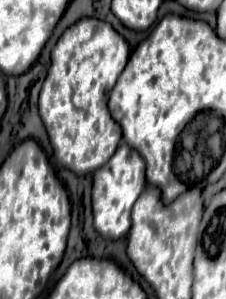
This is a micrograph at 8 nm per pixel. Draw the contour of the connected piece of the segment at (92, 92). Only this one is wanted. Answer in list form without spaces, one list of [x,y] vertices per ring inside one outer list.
[[[80,18],[76,24],[68,26],[50,54],[52,64],[48,68],[48,76],[40,90],[38,112],[46,126],[46,132],[50,136],[50,144],[52,144],[56,162],[62,164],[64,168],[76,172],[78,176],[84,176],[84,174],[94,172],[100,166],[104,166],[104,162],[108,162],[108,158],[114,154],[114,150],[122,138],[120,126],[112,120],[112,116],[108,112],[108,94],[112,92],[116,78],[124,70],[128,56],[130,56],[128,42],[112,28],[110,22],[98,20],[98,18]]]

